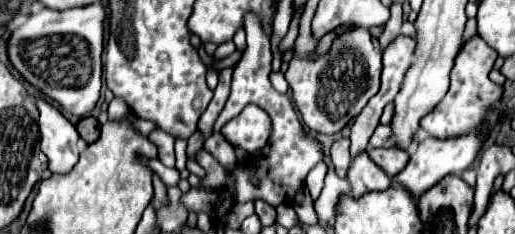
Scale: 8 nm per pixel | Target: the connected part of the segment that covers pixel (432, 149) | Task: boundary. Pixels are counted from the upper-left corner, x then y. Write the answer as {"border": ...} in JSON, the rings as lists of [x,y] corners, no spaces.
{"border":[[[465,135],[465,137],[457,137],[457,139],[435,139],[435,137],[427,137],[423,139],[417,149],[411,153],[411,159],[407,163],[407,167],[395,175],[395,181],[399,185],[403,185],[411,197],[419,199],[425,191],[429,191],[433,185],[437,185],[445,175],[457,175],[463,169],[471,167],[475,161],[475,155],[479,153],[479,139],[475,135]]]}

